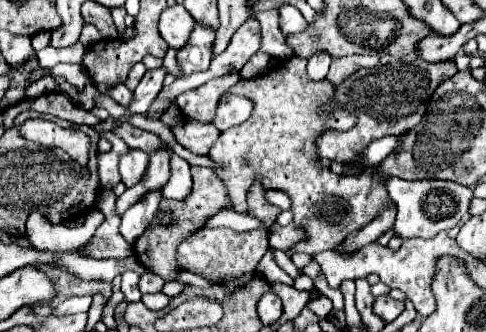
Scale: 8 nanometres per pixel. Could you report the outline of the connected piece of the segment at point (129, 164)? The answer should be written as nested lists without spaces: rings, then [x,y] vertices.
[[[128,149],[128,153],[122,153],[120,167],[118,167],[122,183],[126,187],[138,183],[146,171],[146,165],[148,165],[148,155],[142,153],[140,149]]]

